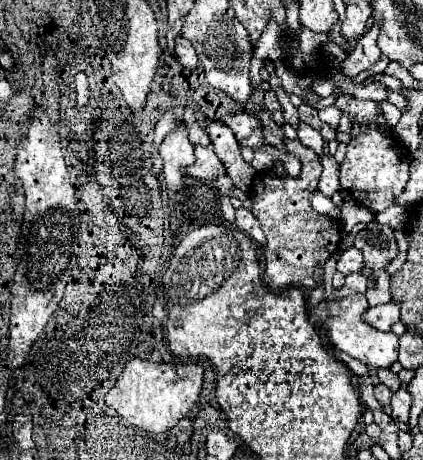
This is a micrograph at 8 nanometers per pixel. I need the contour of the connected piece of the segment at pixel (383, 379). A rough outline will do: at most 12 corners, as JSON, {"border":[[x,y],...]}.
{"border":[[378,369],[380,383],[390,391],[400,389],[396,373],[390,369]]}

